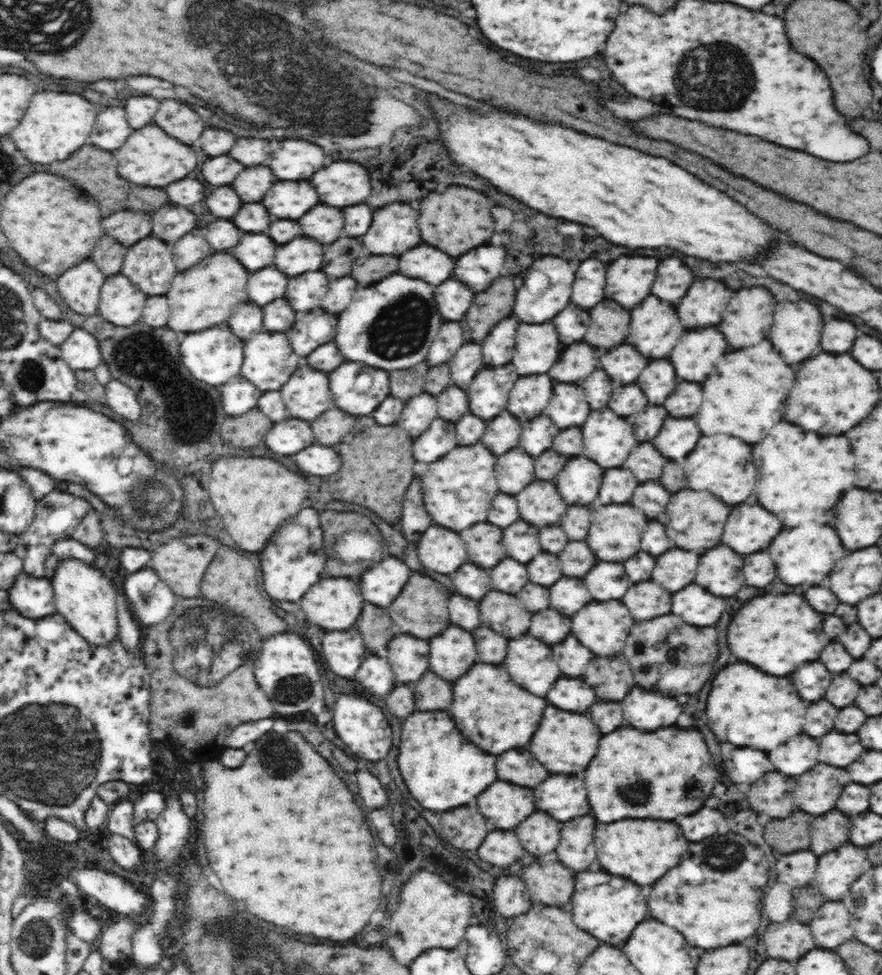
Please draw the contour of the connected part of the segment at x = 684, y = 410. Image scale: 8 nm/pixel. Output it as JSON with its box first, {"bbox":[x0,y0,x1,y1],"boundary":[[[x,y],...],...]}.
{"bbox":[664,382,702,418],"boundary":[[[682,382],[676,386],[676,390],[666,398],[664,408],[670,416],[682,418],[682,416],[694,416],[702,404],[702,388],[696,382]]]}

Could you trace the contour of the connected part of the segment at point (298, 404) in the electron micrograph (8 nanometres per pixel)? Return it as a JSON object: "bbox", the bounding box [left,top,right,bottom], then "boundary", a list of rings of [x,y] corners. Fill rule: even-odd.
{"bbox":[280,366,332,420],"boundary":[[[298,366],[280,392],[294,418],[316,420],[322,412],[332,408],[327,372],[302,370],[302,366]]]}

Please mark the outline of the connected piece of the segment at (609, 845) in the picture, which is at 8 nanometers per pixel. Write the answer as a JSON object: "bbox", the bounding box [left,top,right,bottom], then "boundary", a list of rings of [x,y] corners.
{"bbox":[594,818,688,886],"boundary":[[[626,818],[612,824],[596,822],[594,846],[602,870],[610,874],[626,876],[640,886],[648,886],[660,880],[666,874],[666,870],[670,870],[670,866],[676,866],[680,862],[682,852],[686,852],[688,848],[688,840],[684,838],[682,830],[672,822]]]}

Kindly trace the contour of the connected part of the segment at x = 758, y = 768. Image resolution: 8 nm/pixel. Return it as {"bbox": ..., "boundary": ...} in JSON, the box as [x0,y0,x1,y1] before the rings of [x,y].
{"bbox":[724,748,774,784],"boundary":[[[736,748],[730,752],[730,758],[724,762],[724,770],[728,778],[736,784],[756,782],[762,774],[772,772],[774,766],[766,758],[764,752],[754,748]]]}

